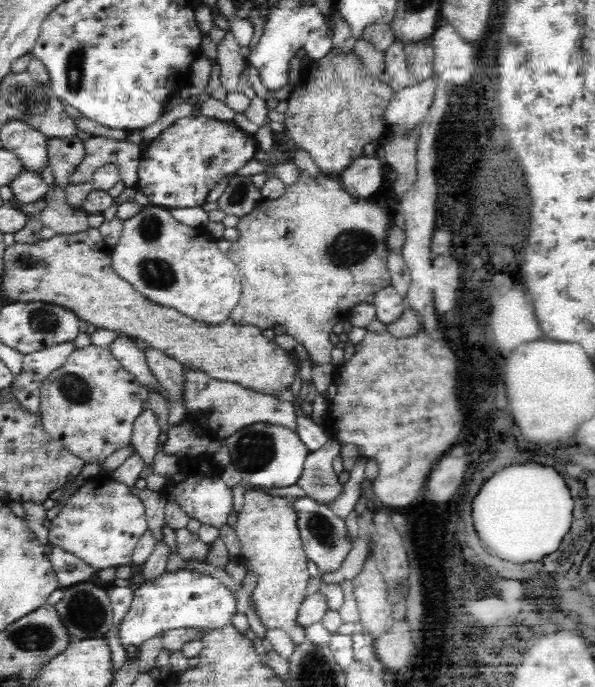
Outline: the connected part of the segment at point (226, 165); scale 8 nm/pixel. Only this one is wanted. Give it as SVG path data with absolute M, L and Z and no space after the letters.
M186 116L178 118L171 126L146 142L140 164L138 182L135 189L145 194L154 207L194 208L206 201L208 192L222 178L229 180L255 158L258 152L254 134L246 133L233 121L224 122L206 116Z

